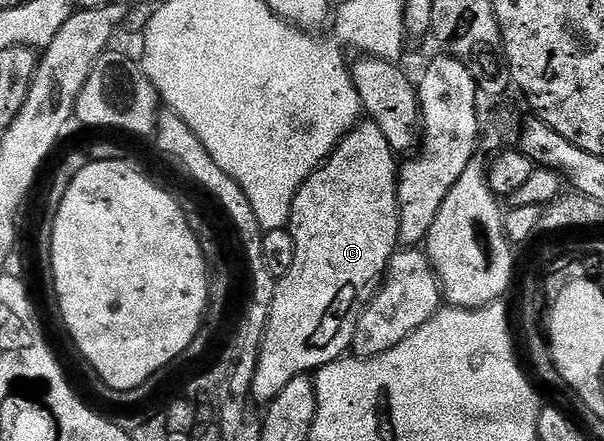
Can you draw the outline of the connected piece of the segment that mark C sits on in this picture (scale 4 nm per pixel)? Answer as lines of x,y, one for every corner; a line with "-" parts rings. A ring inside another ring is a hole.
364,118
341,138
340,145
310,174
310,178
304,180
294,198
286,225
294,238
294,266
290,266
286,275
279,277
272,294
258,370
254,370
252,400
255,403
261,406
271,404
290,378
315,373
341,359
351,349
361,313
361,309
356,308
356,299
367,284
375,285
381,279
400,244
397,175
397,153
393,152
390,142
386,142
382,130
378,130
372,120

